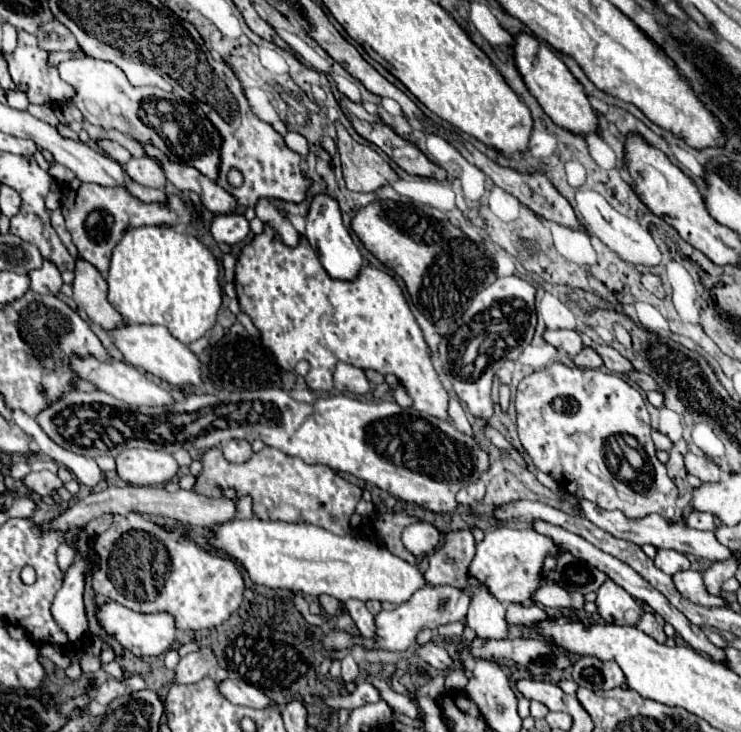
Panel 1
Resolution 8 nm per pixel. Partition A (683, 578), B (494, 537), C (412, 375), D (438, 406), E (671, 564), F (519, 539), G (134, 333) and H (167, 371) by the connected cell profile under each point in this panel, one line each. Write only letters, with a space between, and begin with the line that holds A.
A
B F
C D
E
G H

